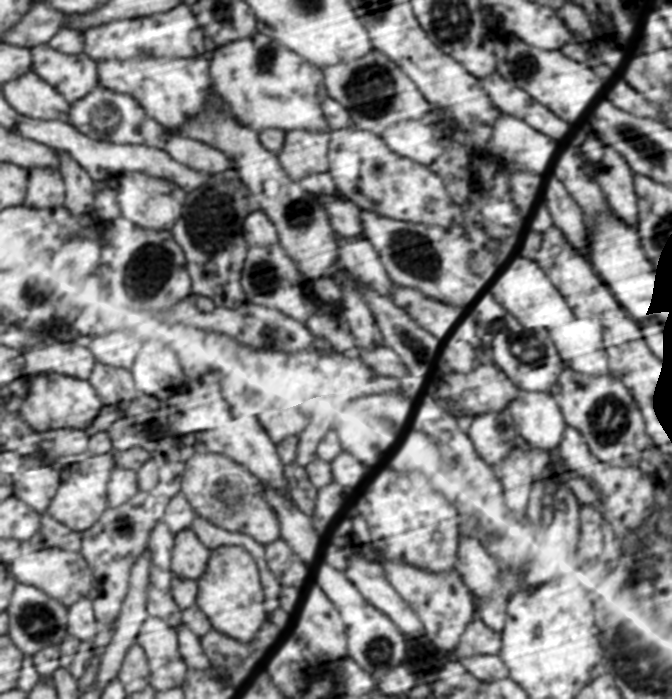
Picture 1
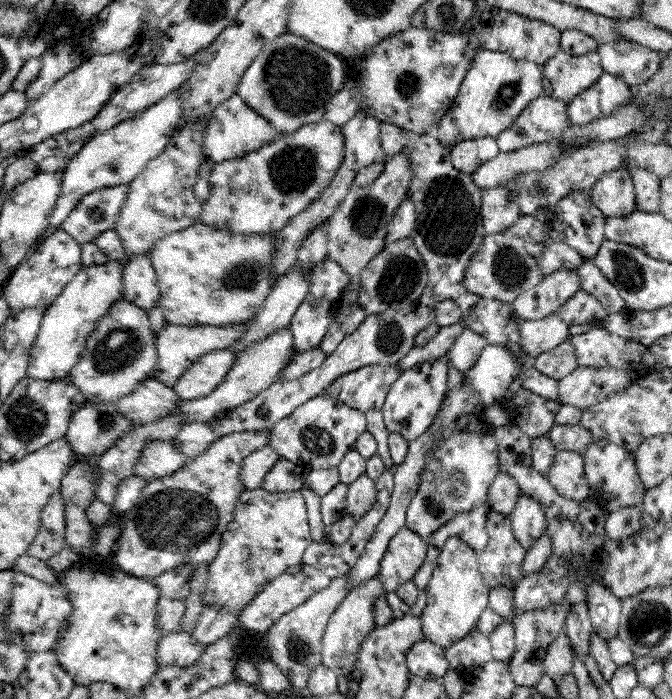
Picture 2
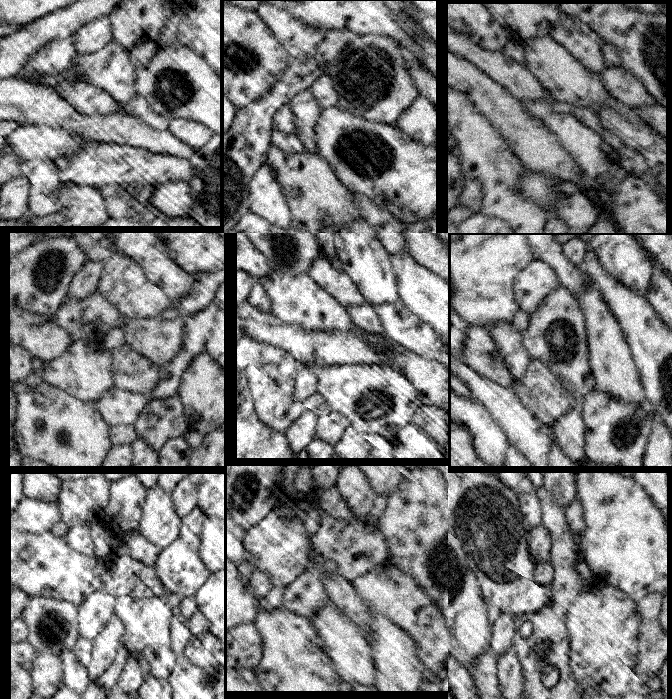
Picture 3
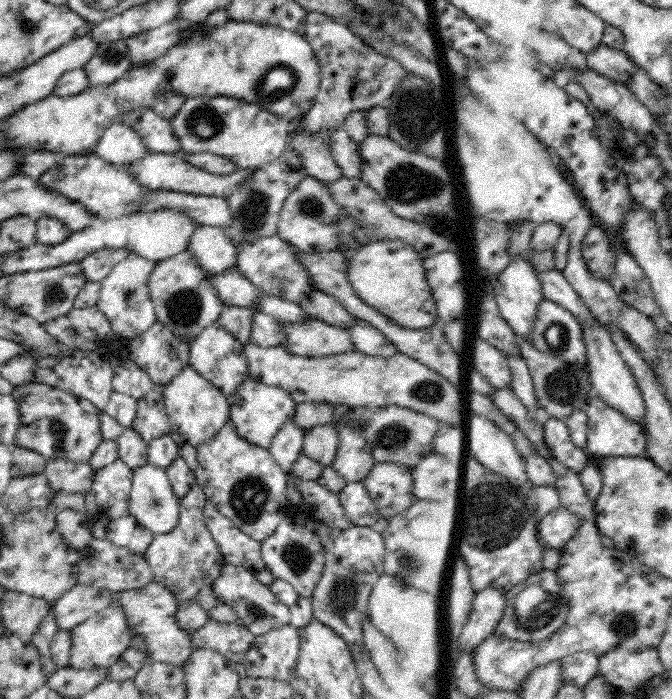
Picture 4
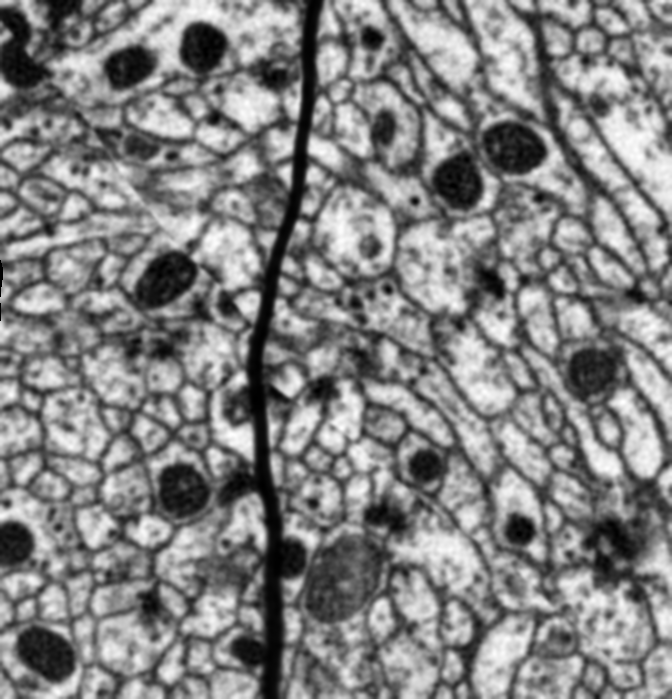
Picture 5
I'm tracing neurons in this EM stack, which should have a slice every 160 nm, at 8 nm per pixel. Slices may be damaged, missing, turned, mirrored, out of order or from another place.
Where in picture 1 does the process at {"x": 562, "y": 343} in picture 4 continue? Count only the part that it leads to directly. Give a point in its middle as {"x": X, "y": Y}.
{"x": 522, "y": 347}

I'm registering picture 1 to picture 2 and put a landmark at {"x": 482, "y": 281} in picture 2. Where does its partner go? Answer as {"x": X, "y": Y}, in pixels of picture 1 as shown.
{"x": 183, "y": 282}

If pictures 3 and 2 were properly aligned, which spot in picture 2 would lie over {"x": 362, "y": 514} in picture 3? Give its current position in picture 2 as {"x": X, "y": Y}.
{"x": 325, "y": 523}

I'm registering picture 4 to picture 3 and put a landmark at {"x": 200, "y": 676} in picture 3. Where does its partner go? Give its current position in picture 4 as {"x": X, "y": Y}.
{"x": 214, "y": 665}

